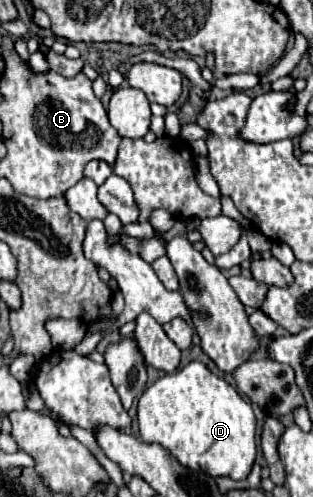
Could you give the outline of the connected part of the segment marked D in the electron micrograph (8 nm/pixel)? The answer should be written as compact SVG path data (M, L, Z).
M190 362L178 372L158 378L138 400L138 424L144 442L164 446L182 466L206 472L212 478L228 476L242 480L250 474L256 458L256 416L252 406L222 378L212 374L202 362Z

